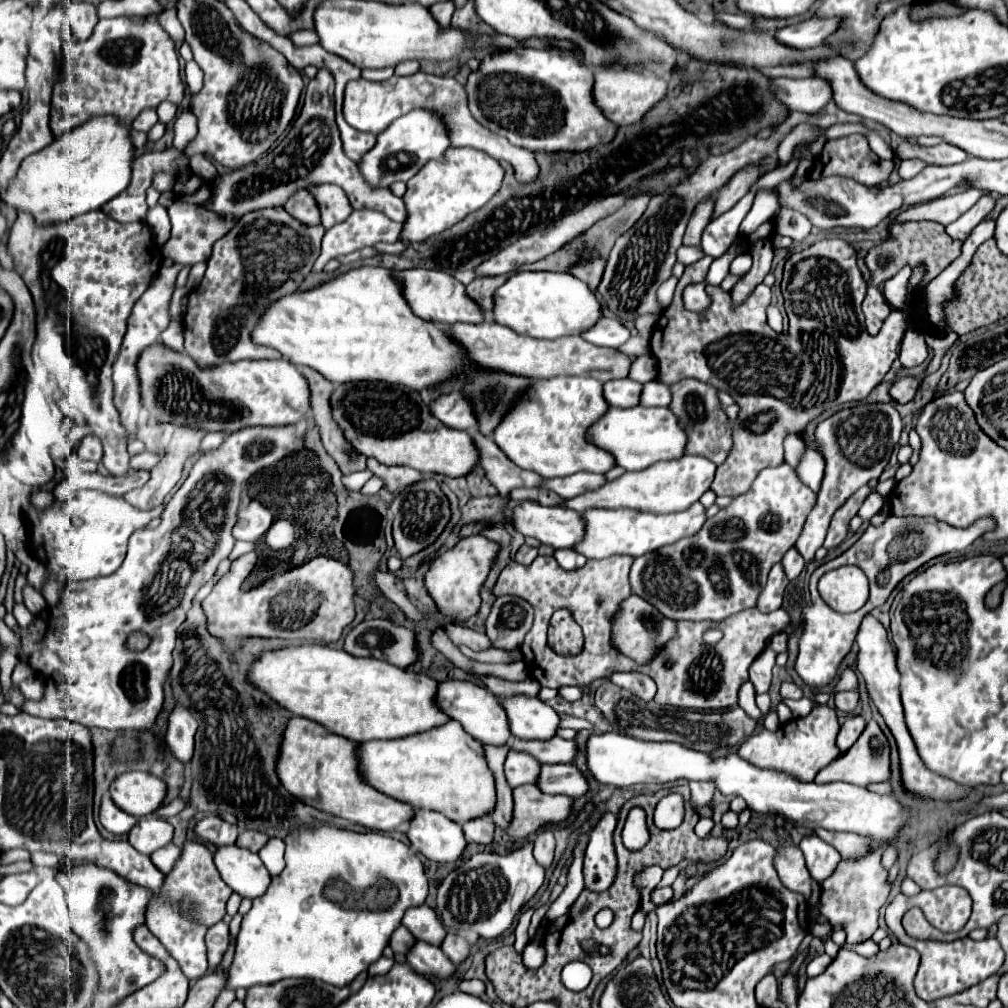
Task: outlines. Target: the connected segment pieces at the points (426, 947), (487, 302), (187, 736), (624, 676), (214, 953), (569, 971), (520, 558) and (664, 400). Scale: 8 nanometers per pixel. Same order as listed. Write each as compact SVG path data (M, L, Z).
M415 940L415 944L409 948L407 962L419 974L447 978L455 972L455 964L449 962L449 958L445 958L445 954L439 946L433 946L433 944L421 942L421 940Z
M507 274L507 276L497 276L497 278L483 278L483 280L477 278L477 286L483 284L483 304L479 304L483 312L489 312L489 310L493 308L493 294L495 294L495 290L497 290L509 276L511 276L511 274Z
M177 704L175 710L169 716L169 728L167 728L167 744L177 760L189 762L193 756L193 736L197 730L197 720L189 712L189 708L183 704Z
M617 672L611 676L611 682L631 690L641 700L653 700L655 696L655 682L641 672Z
M219 922L219 924L211 926L205 934L205 942L207 942L209 968L215 970L219 966L219 962L223 960L223 954L229 946L229 926L225 922Z
M569 962L560 977L566 988L579 992L591 982L591 968L585 962Z
M523 544L523 546L517 550L517 556L515 556L515 560L517 560L519 564L531 564L533 558L537 558L537 548L531 548L531 546L527 546L527 544Z
M645 382L641 396L639 396L639 406L669 406L669 386L663 382Z

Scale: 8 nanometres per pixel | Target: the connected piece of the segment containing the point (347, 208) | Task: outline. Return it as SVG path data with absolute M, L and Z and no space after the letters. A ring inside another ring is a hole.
M321 184L317 186L317 190L311 190L311 194L317 198L321 206L321 222L325 228L343 222L353 212L347 194L339 186Z

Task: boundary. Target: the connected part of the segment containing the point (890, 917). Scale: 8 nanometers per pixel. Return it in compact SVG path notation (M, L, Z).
M897 894L893 898L893 902L887 906L887 926L889 930L895 934L895 938L901 944L907 944L915 950L919 950L921 954L921 964L919 964L919 972L915 976L915 990L917 996L925 998L925 1000L935 1000L935 998L943 998L943 996L951 996L957 992L963 992L965 988L977 984L979 980L983 980L989 974L995 974L1001 968L1003 962L1003 950L999 946L999 942L995 938L985 938L981 942L975 942L971 938L959 938L953 942L937 942L937 940L919 940L919 938L911 938L909 934L903 932L901 926L901 918L907 912L907 908L915 906L915 898Z

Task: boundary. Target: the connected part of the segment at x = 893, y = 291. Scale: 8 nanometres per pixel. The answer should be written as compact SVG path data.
M903 268L895 278L891 278L889 282L885 282L883 294L889 306L893 306L895 310L903 310L905 302L907 302L907 292L909 292L909 278L911 278L911 268Z

